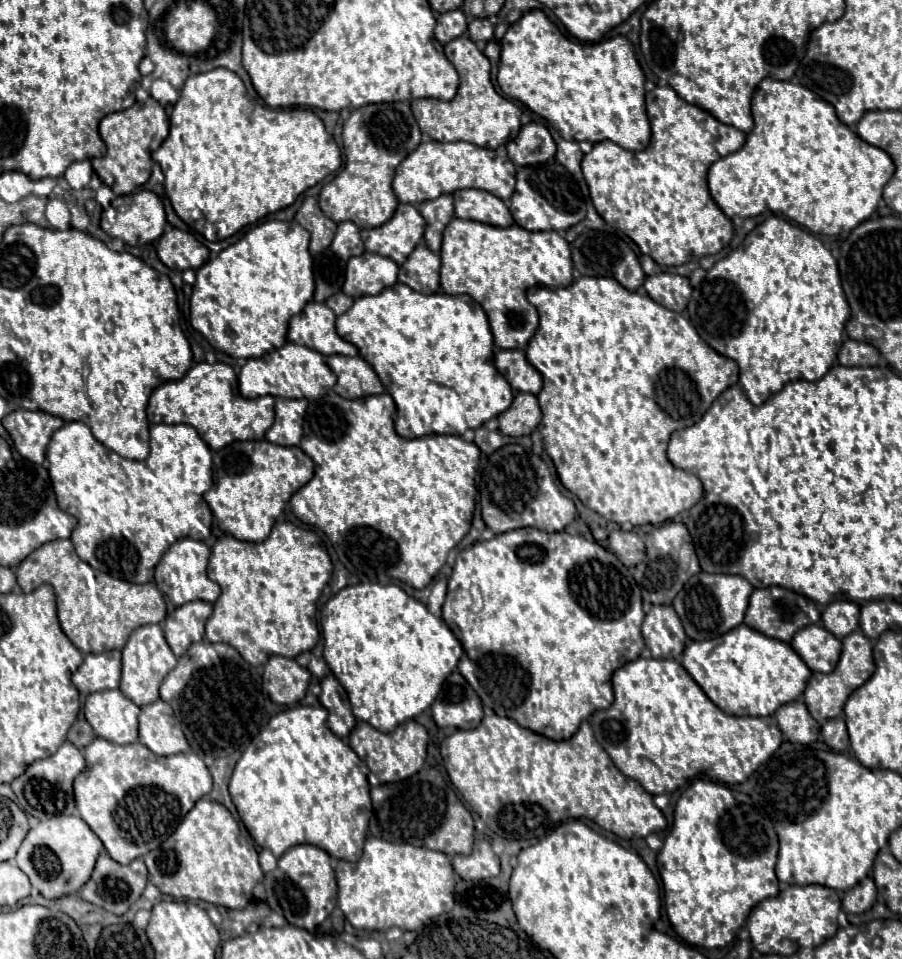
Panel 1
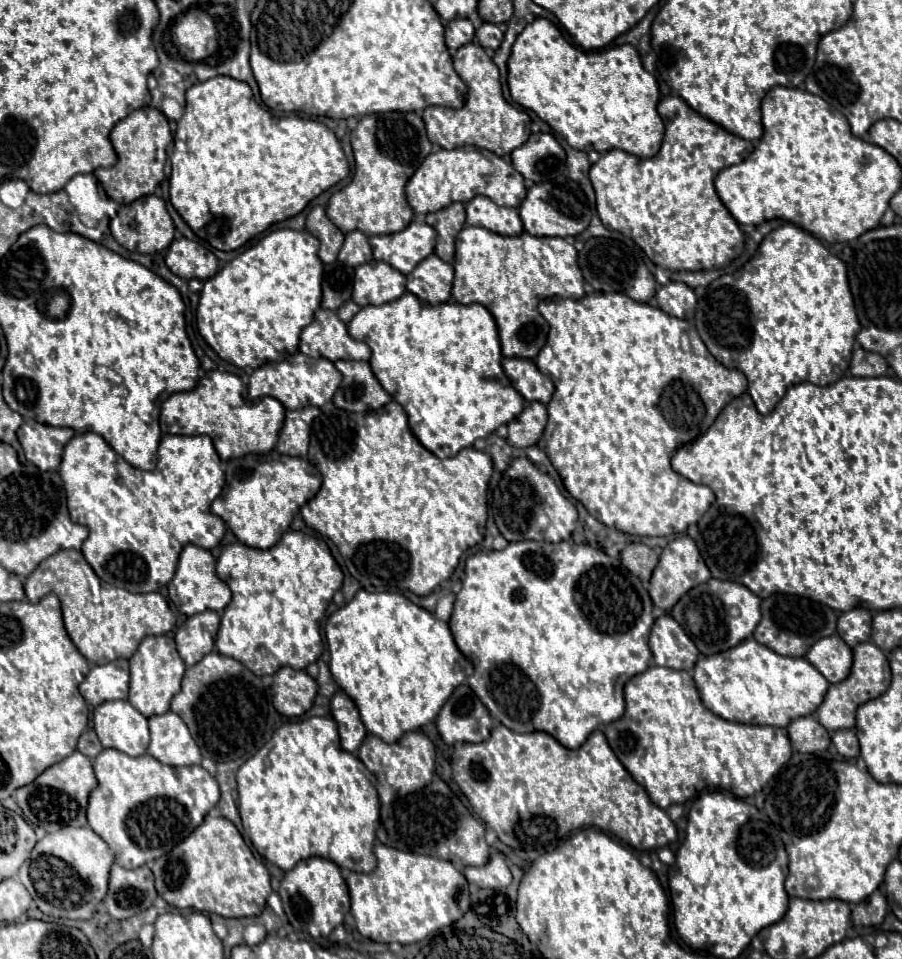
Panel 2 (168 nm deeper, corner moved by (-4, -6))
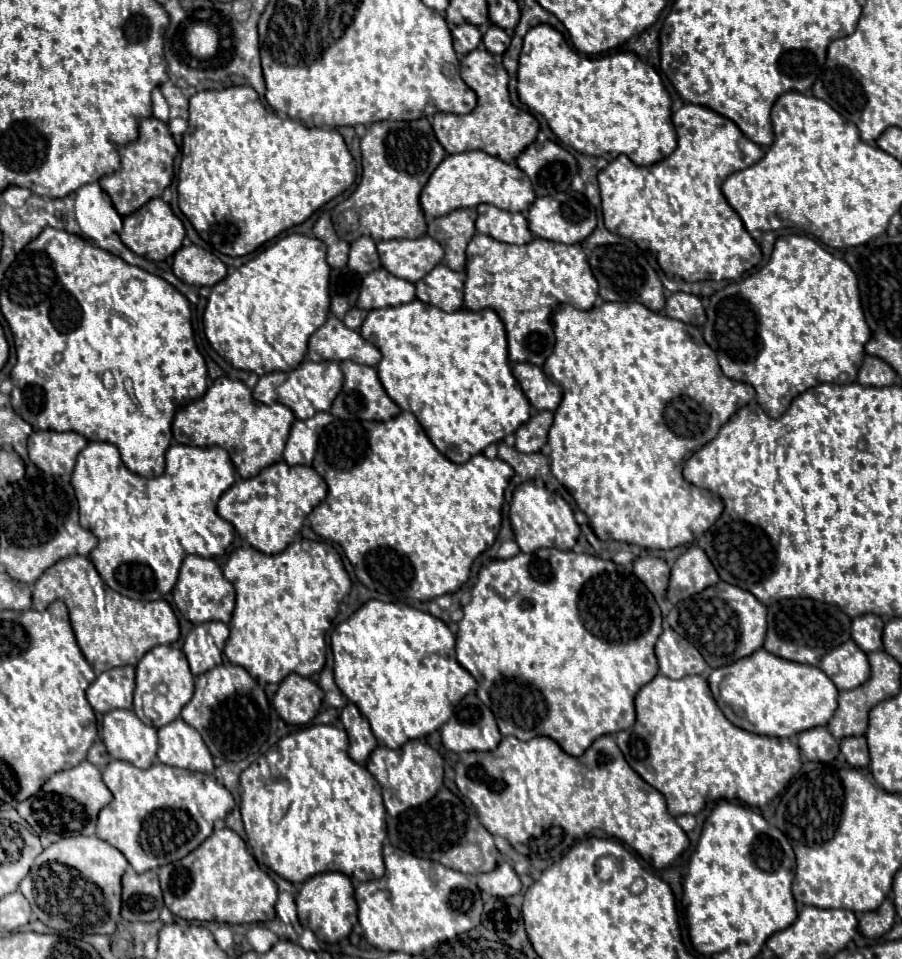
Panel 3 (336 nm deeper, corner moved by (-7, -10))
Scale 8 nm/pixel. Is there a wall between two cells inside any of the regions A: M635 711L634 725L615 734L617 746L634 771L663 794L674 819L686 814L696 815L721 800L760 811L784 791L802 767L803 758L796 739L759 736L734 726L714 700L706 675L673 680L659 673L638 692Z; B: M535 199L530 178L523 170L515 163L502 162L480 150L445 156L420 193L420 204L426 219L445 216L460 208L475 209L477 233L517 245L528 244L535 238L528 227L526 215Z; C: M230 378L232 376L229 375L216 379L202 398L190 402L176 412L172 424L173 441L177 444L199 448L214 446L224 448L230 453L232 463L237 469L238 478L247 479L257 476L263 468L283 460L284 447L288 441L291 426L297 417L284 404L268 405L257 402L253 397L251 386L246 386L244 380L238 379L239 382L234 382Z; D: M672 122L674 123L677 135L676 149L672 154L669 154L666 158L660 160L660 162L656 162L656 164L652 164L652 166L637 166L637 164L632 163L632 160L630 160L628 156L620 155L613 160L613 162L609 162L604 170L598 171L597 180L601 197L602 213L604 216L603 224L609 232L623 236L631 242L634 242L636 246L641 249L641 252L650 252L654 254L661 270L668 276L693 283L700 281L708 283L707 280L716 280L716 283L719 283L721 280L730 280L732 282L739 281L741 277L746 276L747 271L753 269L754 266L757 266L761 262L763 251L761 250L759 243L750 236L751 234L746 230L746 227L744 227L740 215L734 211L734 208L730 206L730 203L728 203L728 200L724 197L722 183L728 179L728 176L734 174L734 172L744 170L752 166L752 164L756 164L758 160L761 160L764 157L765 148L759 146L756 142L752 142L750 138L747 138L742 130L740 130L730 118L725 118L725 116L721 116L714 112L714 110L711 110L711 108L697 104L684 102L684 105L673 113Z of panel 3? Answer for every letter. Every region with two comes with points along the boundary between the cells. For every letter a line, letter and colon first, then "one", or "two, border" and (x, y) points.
A: one
B: two, border (474, 208), (480, 203), (487, 202), (507, 211), (520, 211), (525, 214)
C: one
D: one

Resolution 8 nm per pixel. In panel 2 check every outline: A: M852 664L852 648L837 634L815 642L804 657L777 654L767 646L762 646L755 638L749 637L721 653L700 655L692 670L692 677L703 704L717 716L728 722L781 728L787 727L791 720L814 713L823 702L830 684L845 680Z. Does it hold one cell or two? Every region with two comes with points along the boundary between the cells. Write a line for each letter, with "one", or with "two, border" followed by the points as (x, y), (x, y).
A: two, border (804, 656), (817, 670), (830, 683)

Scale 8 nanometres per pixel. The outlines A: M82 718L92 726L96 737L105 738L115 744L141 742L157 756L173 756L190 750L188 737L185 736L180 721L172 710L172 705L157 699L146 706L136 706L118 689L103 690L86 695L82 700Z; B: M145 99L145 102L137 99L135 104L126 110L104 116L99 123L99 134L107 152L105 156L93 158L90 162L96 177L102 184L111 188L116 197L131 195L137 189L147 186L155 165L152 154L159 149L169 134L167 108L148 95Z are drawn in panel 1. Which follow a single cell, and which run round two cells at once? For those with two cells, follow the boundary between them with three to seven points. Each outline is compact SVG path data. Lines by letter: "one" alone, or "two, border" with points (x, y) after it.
A: two, border (140, 707), (137, 716), (138, 741)
B: one

